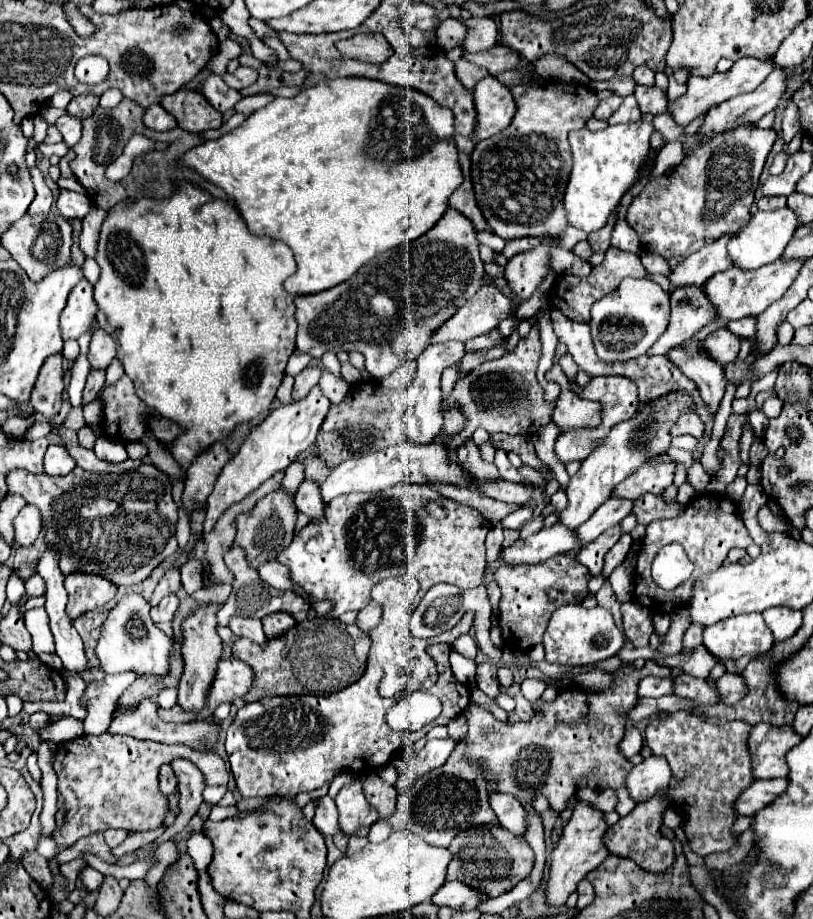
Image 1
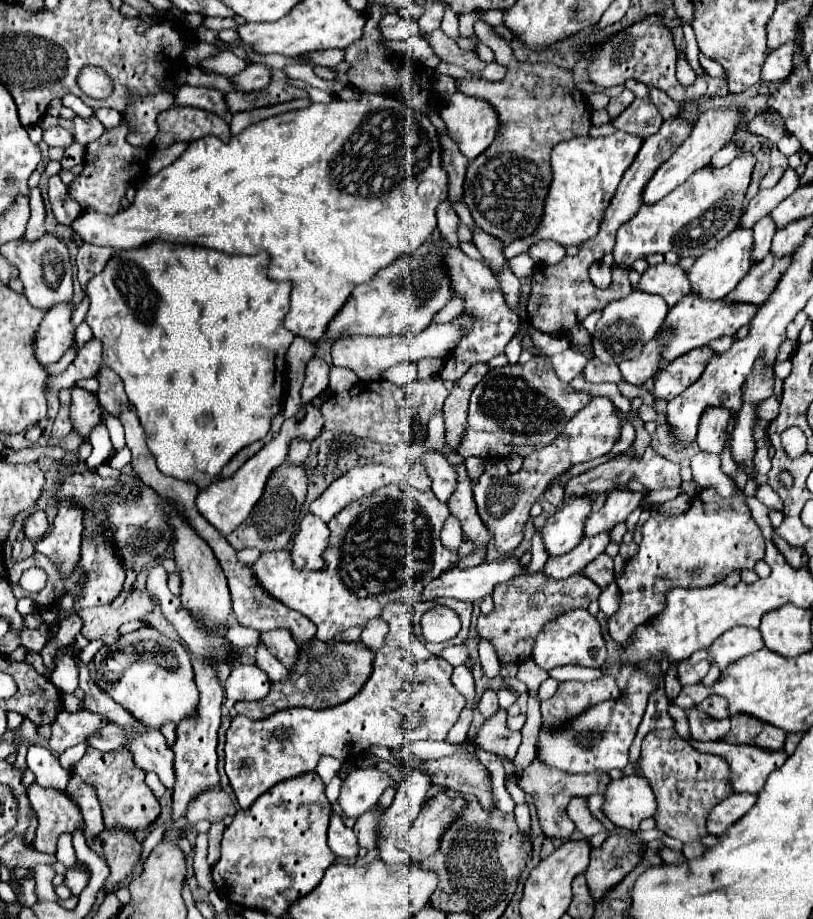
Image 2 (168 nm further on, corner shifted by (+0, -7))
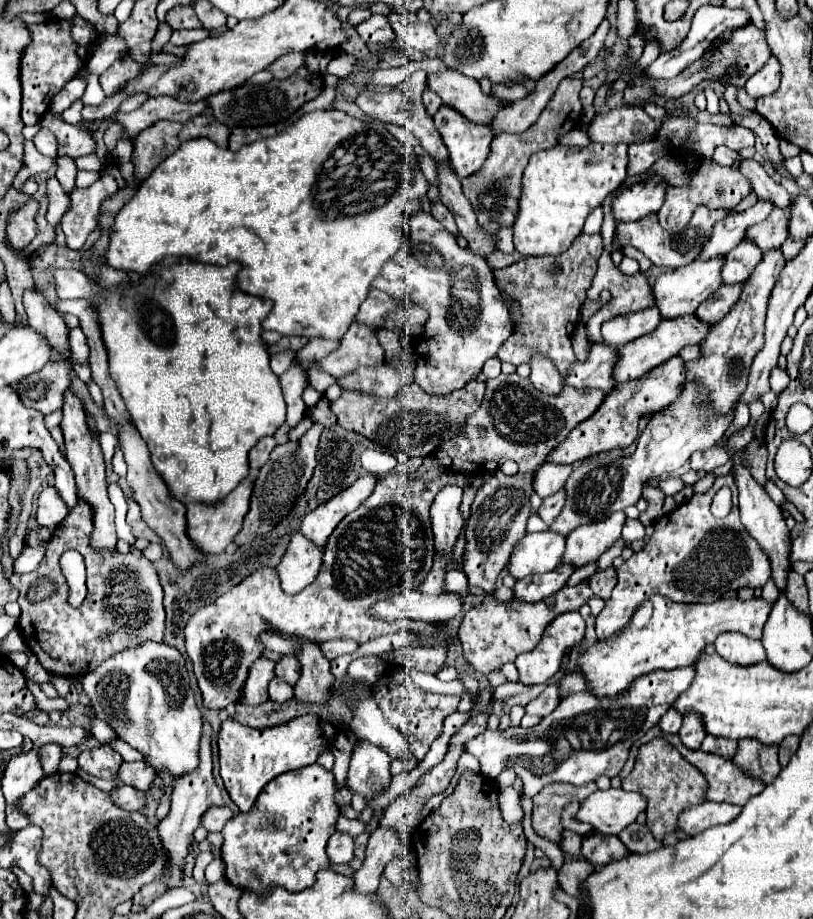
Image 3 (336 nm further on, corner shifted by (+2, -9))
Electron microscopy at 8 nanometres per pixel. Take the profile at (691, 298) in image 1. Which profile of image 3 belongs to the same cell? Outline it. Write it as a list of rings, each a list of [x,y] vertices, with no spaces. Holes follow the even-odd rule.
[[[590,345],[586,361],[574,361],[572,369],[568,369],[564,383],[576,389],[614,389],[612,369],[614,369],[616,353],[608,345]]]

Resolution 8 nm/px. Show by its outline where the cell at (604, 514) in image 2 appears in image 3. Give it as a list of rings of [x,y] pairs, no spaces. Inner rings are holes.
[[[616,511],[606,521],[588,523],[574,529],[566,539],[566,551],[562,563],[580,569],[588,563],[598,561],[600,555],[620,539],[624,519],[626,515],[622,511]]]

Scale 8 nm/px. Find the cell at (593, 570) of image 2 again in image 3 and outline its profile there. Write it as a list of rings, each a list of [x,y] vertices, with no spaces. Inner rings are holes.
[[[608,567],[608,569],[592,575],[590,581],[588,581],[588,585],[594,591],[594,595],[598,595],[600,599],[606,601],[610,597],[612,589],[616,587],[616,571],[614,571],[614,567]]]

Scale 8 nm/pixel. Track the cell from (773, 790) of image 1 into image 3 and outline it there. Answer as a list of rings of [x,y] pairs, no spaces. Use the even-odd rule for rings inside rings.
[[[704,801],[692,809],[684,809],[678,817],[678,831],[686,835],[696,835],[712,825],[724,825],[730,823],[742,809],[738,805],[730,803],[710,803]]]

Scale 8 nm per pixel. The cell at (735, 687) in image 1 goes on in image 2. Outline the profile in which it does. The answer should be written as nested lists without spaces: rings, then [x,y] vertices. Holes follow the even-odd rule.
[[[710,695],[706,697],[700,705],[698,705],[704,713],[708,713],[712,719],[722,719],[728,717],[728,707],[726,707],[726,699],[722,699],[720,695]]]

